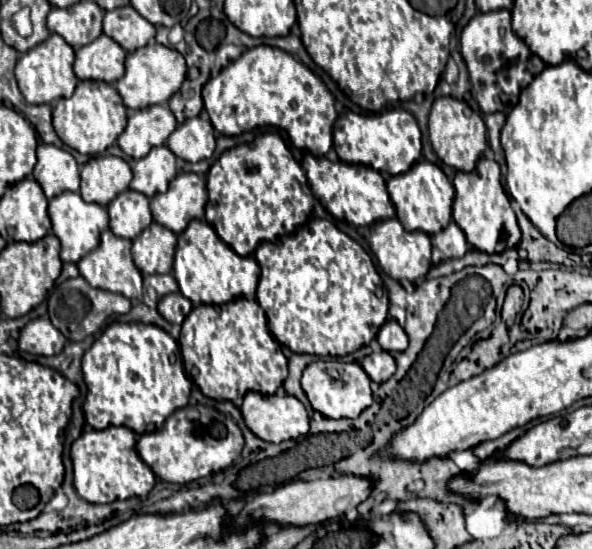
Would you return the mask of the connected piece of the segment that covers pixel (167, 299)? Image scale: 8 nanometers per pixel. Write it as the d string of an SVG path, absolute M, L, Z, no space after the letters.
M180 292L168 294L158 302L158 312L170 322L170 324L182 324L186 314L192 310L192 302L184 298Z

